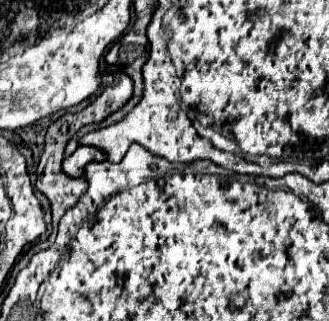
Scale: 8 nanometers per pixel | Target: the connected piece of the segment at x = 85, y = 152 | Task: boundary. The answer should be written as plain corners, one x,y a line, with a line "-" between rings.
80,145
70,157
64,159
62,163
62,169
66,175
70,177
82,177
84,175
84,167
90,163
90,161
104,161
106,155
104,151
100,151
98,147
88,147
88,145

